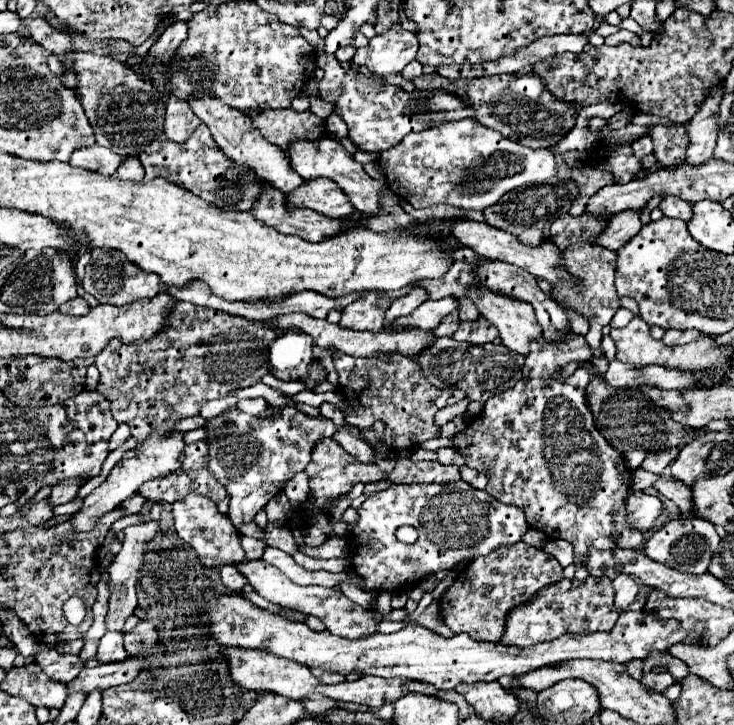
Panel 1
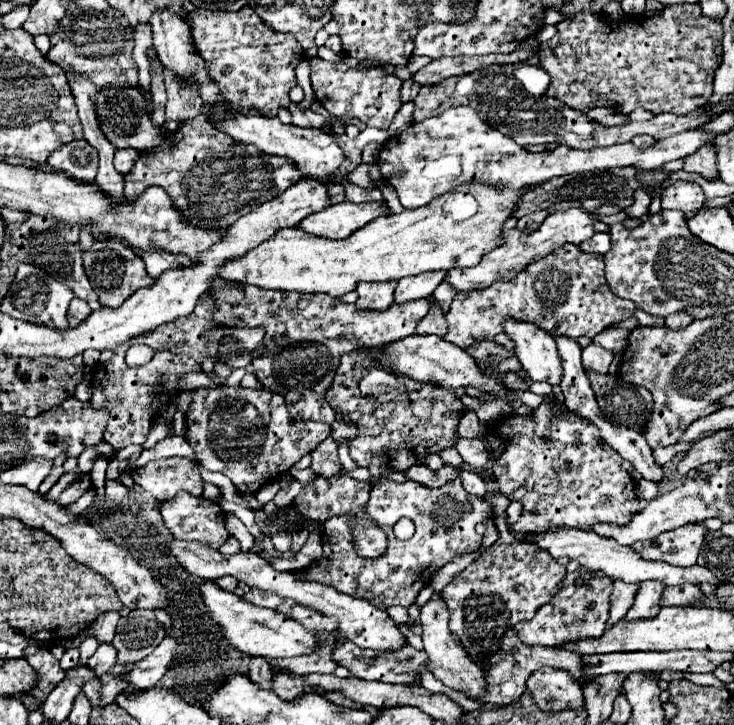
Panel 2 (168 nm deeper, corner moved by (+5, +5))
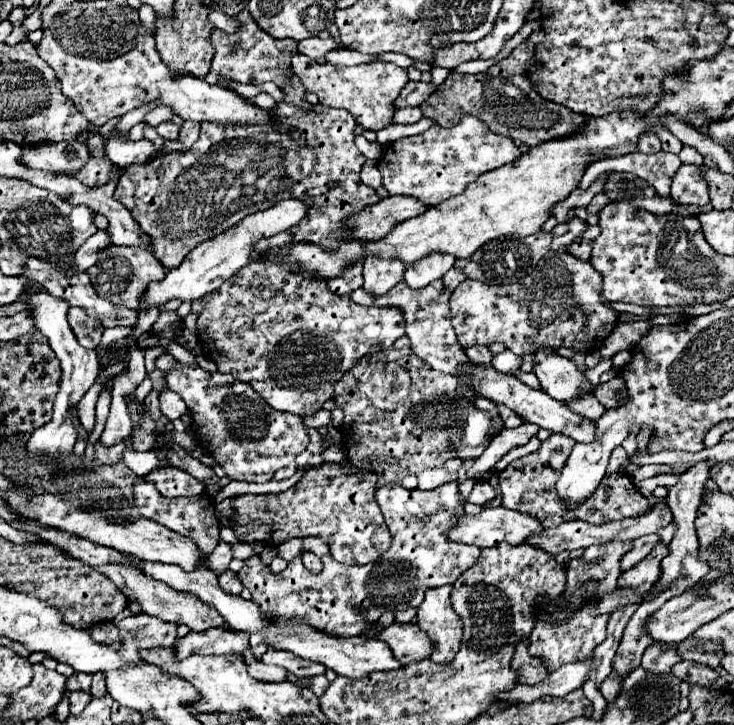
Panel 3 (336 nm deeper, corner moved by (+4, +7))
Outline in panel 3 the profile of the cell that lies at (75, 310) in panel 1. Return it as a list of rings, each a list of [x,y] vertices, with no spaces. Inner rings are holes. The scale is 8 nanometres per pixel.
[[[70,307],[68,311],[68,323],[78,339],[78,343],[86,349],[98,349],[100,345],[100,337],[102,337],[102,323],[88,317],[84,313],[84,309],[78,309],[78,307]]]

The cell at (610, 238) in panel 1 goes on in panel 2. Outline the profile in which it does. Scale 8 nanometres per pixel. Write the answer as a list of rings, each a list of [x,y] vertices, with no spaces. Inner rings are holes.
[[[595,233],[591,239],[581,243],[581,249],[585,249],[587,253],[601,253],[601,255],[605,255],[609,251],[609,247],[611,247],[609,233]]]

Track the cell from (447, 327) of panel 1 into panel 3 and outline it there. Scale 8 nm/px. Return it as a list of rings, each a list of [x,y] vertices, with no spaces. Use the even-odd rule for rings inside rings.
[[[450,269],[442,279],[444,279],[444,285],[446,285],[450,291],[454,291],[454,289],[466,279],[466,275],[464,275],[460,269]]]

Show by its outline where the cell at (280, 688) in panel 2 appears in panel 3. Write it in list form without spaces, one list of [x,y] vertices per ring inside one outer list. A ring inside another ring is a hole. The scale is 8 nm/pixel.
[[[246,649],[242,653],[246,665],[248,665],[248,673],[254,677],[254,679],[260,679],[260,681],[272,681],[272,683],[278,683],[278,681],[284,681],[284,675],[286,675],[286,669],[282,667],[276,667],[276,665],[266,665],[262,661],[258,661],[250,649]]]

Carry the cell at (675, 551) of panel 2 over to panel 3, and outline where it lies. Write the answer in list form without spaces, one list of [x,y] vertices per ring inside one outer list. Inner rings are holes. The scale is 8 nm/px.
[[[650,535],[650,537],[640,537],[638,541],[634,541],[634,549],[628,551],[628,553],[622,557],[620,569],[622,569],[622,571],[632,569],[636,563],[640,563],[640,561],[654,549],[656,543],[658,543],[658,535],[656,535],[656,537],[654,537],[654,535]]]

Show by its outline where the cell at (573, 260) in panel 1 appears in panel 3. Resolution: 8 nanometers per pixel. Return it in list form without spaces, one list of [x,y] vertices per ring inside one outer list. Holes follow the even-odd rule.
[[[550,251],[546,253],[532,275],[526,281],[528,287],[518,287],[514,285],[486,285],[480,281],[466,279],[462,281],[450,297],[450,309],[452,309],[452,325],[456,329],[458,341],[464,349],[472,345],[492,345],[496,341],[504,343],[510,351],[516,355],[528,355],[538,349],[538,345],[546,347],[570,347],[574,351],[590,351],[590,349],[600,349],[604,339],[612,333],[612,329],[618,323],[618,313],[610,309],[606,303],[600,301],[600,291],[602,291],[602,277],[600,273],[588,263],[588,261],[578,261],[566,251]]]

